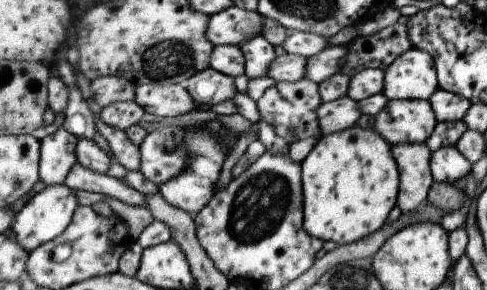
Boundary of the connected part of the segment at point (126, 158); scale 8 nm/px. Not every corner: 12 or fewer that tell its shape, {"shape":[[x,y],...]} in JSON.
{"shape":[[95,119],[95,131],[108,143],[113,161],[138,170],[139,146],[124,131]]}

